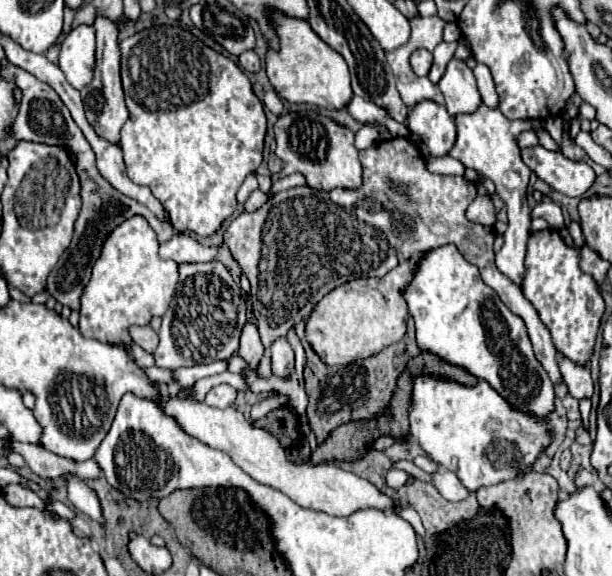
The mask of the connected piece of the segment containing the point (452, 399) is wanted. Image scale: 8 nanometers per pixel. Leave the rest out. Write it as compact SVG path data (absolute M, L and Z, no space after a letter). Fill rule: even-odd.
M431 375L415 377L409 421L411 437L435 463L453 471L467 491L477 491L483 485L497 485L523 475L551 443L551 425L547 419L533 419L533 415L525 415L525 411L513 411L487 381L479 381L475 387L463 387L455 381L443 381Z

